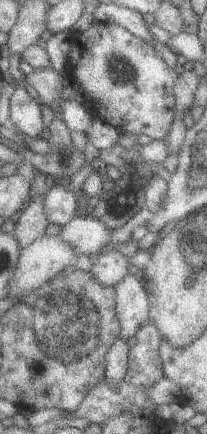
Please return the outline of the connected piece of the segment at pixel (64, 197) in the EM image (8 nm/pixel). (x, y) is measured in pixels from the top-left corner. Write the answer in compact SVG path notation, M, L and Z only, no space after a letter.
M53 185L42 195L42 198L47 223L63 226L74 217L78 196L72 186L64 189L64 187Z

